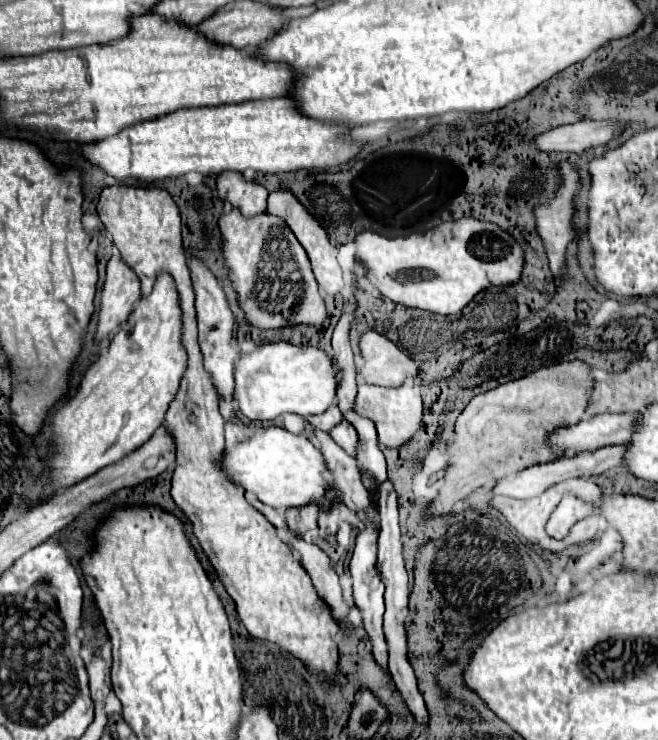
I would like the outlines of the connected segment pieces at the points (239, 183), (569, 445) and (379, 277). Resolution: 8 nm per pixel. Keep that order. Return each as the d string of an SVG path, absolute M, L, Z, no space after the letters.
M240 172L218 174L218 188L226 188L226 200L242 212L244 218L254 218L266 212L268 190L256 182L244 180Z
M602 414L584 420L576 426L558 428L546 440L546 446L556 458L570 458L586 450L598 450L612 444L622 444L630 438L630 424L636 414Z
M456 220L418 236L386 238L374 232L360 232L354 238L356 258L366 266L366 278L386 298L408 308L436 314L458 314L480 290L490 284L516 282L522 270L520 244L496 224L480 220Z

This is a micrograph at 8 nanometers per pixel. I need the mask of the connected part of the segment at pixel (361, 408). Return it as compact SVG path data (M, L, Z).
M408 378L398 388L384 388L384 386L372 386L372 384L360 384L358 396L356 396L356 408L360 414L374 420L378 430L378 442L384 446L402 446L418 428L420 428L420 416L422 416L422 398L420 398L420 386L416 380Z

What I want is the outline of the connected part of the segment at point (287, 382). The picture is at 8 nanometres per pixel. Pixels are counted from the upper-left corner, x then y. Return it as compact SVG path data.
M286 342L262 344L258 350L238 358L234 378L236 388L232 398L248 420L266 422L286 412L300 416L322 414L326 408L336 404L338 374L334 372L332 358L314 346L292 346Z

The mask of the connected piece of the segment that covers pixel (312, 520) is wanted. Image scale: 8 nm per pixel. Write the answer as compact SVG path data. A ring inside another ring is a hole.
M310 502L300 508L290 508L290 510L286 510L286 520L288 520L288 528L294 528L294 532L308 534L308 532L316 530L318 506Z

